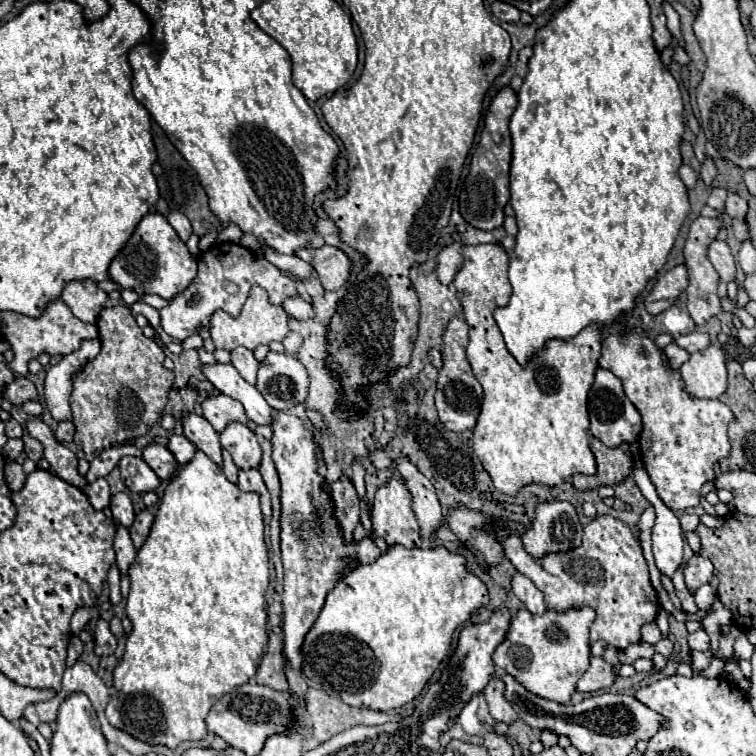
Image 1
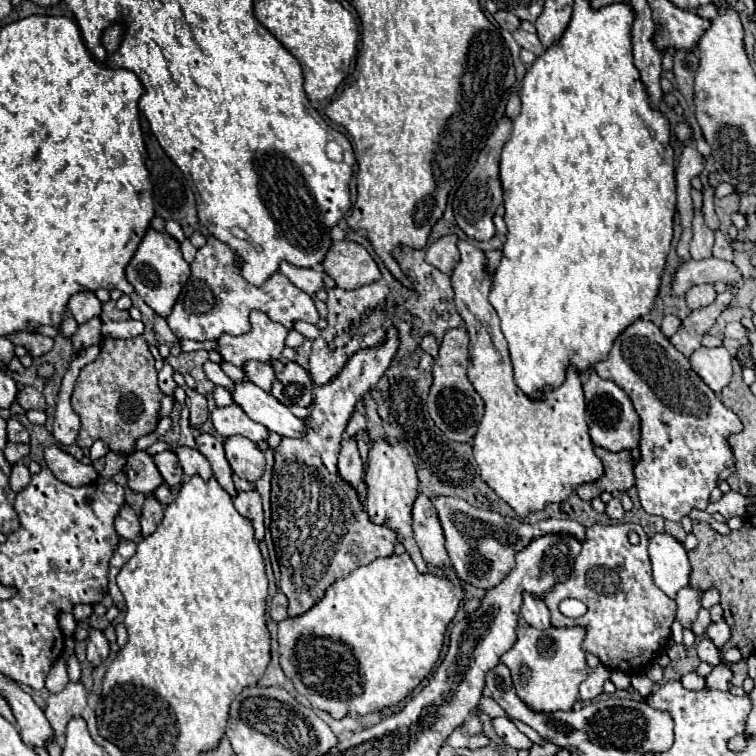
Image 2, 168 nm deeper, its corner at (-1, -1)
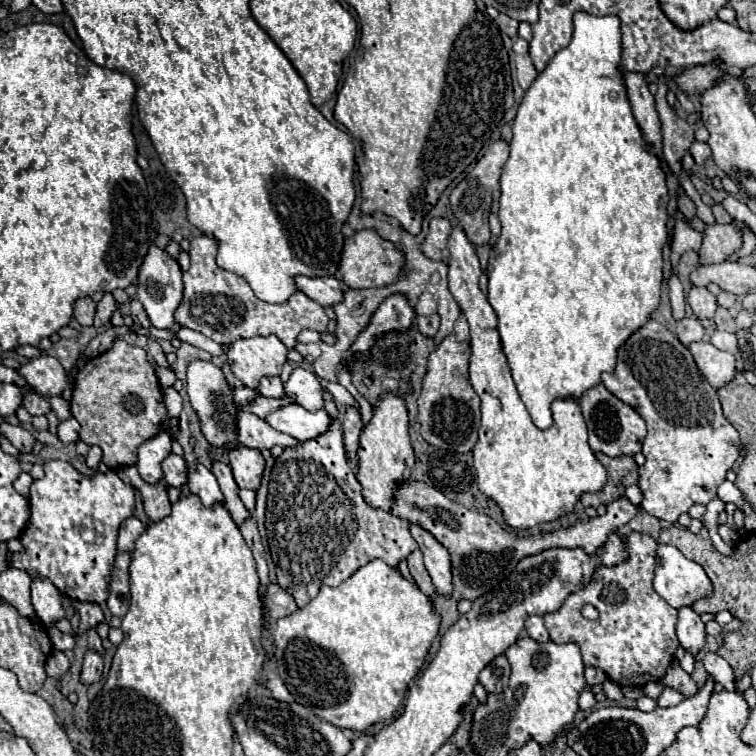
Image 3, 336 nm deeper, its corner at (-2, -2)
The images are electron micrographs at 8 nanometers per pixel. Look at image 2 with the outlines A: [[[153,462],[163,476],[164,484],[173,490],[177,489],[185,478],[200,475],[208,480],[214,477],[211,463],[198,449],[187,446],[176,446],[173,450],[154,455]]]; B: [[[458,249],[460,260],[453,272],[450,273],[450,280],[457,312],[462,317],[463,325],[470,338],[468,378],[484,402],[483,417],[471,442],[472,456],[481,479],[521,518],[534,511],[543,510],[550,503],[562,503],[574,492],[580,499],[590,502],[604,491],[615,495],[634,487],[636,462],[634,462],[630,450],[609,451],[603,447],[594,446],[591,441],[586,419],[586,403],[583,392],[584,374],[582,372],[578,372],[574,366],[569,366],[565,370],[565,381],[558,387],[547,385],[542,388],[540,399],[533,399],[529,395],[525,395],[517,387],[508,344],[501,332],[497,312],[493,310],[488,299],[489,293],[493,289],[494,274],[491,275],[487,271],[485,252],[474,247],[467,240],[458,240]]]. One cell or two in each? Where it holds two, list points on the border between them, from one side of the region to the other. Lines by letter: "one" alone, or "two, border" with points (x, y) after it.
A: two, border (173, 449), (179, 463), (185, 477)
B: two, border (594, 446), (593, 451), (603, 467), (603, 473), (593, 482), (581, 483), (576, 491)

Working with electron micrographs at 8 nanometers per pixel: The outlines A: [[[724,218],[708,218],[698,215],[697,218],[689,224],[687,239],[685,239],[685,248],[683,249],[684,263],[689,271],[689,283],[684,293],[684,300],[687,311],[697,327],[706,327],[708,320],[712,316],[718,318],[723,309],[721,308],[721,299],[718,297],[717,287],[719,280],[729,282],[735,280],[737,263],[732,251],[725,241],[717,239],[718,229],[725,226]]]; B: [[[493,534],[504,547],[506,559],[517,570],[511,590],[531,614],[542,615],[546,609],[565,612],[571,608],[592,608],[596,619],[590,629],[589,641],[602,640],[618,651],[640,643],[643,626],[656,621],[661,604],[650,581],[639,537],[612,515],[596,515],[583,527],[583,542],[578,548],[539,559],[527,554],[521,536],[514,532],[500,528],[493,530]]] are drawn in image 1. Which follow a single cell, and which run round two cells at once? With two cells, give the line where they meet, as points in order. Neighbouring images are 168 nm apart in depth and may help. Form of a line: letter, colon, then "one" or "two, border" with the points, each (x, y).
A: two, border (717, 239), (707, 247), (706, 255), (721, 279)
B: two, border (517, 572), (523, 573), (535, 585), (542, 594), (547, 608)

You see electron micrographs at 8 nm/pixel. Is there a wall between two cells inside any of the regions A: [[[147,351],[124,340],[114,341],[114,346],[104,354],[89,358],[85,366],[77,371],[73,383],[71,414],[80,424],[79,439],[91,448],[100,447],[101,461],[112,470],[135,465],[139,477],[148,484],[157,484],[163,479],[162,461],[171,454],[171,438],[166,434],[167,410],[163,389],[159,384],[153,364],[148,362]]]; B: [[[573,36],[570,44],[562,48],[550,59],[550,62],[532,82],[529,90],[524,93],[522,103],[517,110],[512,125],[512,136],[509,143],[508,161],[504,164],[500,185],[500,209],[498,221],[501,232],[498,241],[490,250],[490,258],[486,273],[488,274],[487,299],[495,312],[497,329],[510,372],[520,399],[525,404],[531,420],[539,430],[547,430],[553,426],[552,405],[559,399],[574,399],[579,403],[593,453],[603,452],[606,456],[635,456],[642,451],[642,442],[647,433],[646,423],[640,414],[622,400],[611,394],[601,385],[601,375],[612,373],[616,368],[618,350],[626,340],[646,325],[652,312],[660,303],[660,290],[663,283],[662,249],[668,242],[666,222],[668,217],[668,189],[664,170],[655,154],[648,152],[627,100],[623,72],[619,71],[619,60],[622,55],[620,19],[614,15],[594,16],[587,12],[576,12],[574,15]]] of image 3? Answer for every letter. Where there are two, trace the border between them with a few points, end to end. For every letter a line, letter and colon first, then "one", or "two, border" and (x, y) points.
A: two, border (165, 432), (158, 432), (149, 437), (136, 450), (135, 465)
B: two, border (600, 385), (597, 384), (590, 387), (578, 401)

